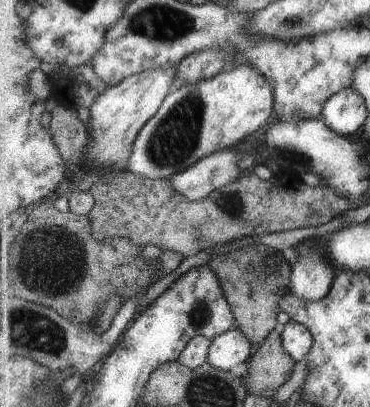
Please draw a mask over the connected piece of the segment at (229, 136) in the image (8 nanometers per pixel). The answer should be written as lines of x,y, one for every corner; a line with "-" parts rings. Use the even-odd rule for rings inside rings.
246,64
236,65
234,69
219,73
212,79
191,85
176,87
166,96
160,111
141,129
138,141
133,145
133,155
129,159
128,171
139,176
146,176
153,180
171,178
179,171
193,166
202,158
213,152
234,147
242,143
248,135
264,128
274,117
274,90
263,74

